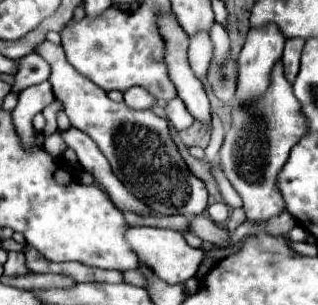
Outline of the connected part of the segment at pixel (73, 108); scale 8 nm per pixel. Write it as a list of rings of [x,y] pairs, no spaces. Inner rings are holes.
[[[42,42],[38,48],[38,54],[50,64],[52,74],[48,78],[48,82],[54,88],[54,96],[64,102],[64,112],[70,118],[70,124],[78,130],[82,130],[84,134],[88,134],[100,148],[100,152],[108,158],[114,174],[118,176],[118,180],[122,180],[122,184],[126,186],[128,192],[132,192],[138,200],[142,200],[144,204],[148,204],[154,212],[158,214],[182,214],[182,216],[196,216],[202,214],[206,210],[206,186],[202,180],[198,180],[186,166],[186,162],[182,160],[172,136],[170,136],[170,128],[168,128],[168,120],[156,116],[152,110],[130,110],[124,102],[114,102],[106,96],[106,92],[102,88],[98,88],[94,82],[90,82],[86,76],[82,76],[64,56],[64,50],[52,42]]]

